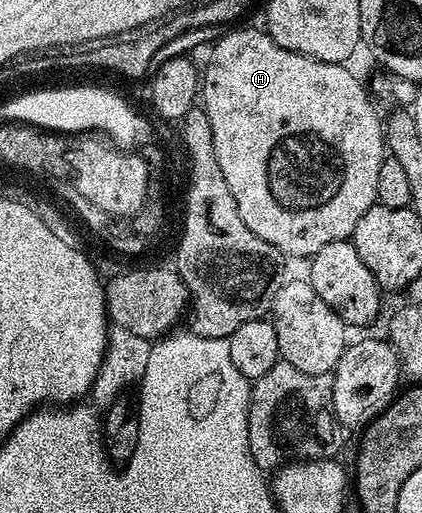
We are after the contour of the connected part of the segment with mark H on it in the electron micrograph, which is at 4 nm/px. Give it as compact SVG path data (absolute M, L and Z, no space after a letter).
M241 27L238 31L225 31L208 51L209 60L206 61L205 67L203 63L199 99L207 113L207 121L211 121L211 137L215 137L215 157L219 157L219 169L223 169L223 177L227 177L227 189L231 189L231 197L235 197L239 217L243 217L247 229L251 229L255 237L263 237L263 241L275 245L275 249L281 252L282 256L294 255L302 261L319 253L319 249L331 241L349 239L355 225L359 225L359 217L363 217L363 213L367 213L367 209L371 209L377 202L375 184L379 181L379 165L383 165L387 158L383 119L382 116L377 116L377 111L373 108L374 100L366 84L364 87L348 71L348 66L315 61L311 57L275 45L273 38L264 29L256 31L253 27Z

